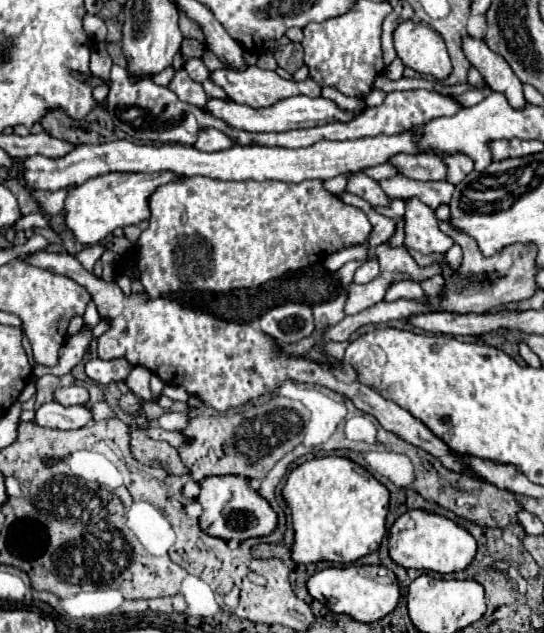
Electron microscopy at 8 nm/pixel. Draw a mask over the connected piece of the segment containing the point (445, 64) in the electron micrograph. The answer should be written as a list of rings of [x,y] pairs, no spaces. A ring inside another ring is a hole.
[[[400,22],[394,30],[394,48],[404,66],[444,80],[452,72],[446,44],[436,30],[422,22]]]

